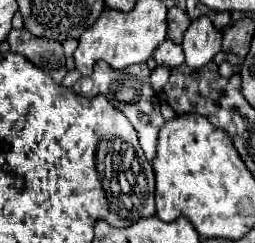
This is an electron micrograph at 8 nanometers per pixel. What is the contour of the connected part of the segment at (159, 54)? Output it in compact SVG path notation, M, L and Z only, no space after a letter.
M164 40L156 50L154 50L154 60L156 64L164 64L168 68L176 68L184 62L184 52L182 52L182 46L174 44L172 40Z

